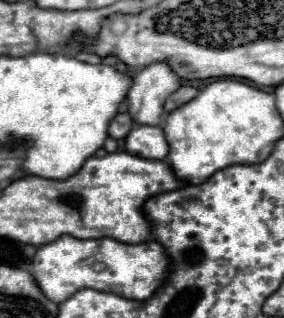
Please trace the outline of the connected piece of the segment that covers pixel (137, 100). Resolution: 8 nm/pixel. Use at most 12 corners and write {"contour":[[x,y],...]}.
{"contour":[[166,63],[138,71],[126,95],[134,125],[160,125],[180,79]]}

